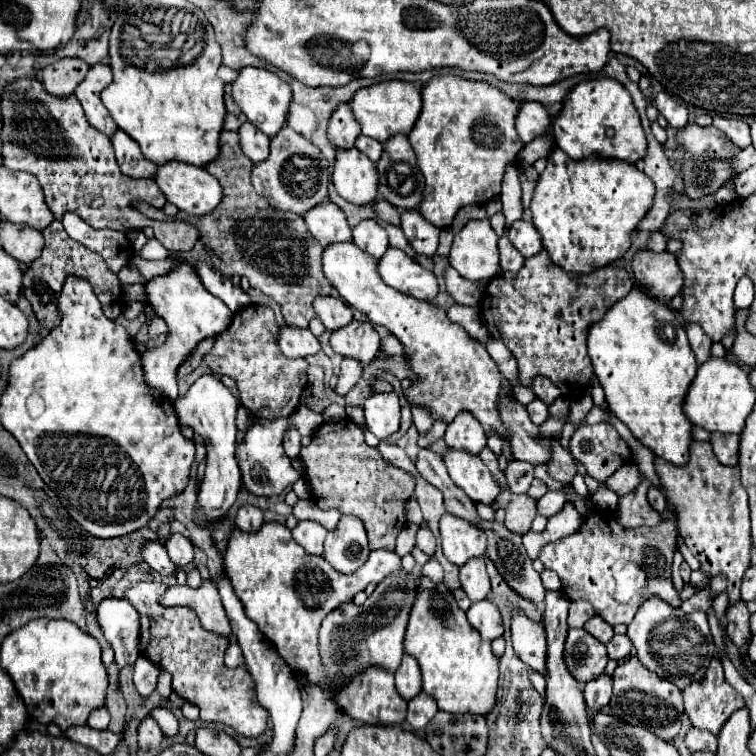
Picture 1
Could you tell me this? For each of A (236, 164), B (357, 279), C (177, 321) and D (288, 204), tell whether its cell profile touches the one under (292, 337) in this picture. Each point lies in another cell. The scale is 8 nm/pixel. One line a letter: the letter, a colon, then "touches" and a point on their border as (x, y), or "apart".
A: touches (296, 326)
B: apart
C: apart
D: apart

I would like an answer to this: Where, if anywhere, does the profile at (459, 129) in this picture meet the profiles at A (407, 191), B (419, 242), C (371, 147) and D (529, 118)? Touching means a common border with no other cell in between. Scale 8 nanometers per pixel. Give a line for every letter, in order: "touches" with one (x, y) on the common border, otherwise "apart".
A: touches (419, 170)
B: touches (428, 220)
C: apart
D: touches (516, 128)

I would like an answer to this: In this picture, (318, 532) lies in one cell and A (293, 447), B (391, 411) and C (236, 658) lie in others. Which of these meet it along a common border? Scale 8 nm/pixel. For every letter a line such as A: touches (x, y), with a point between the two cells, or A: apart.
A: apart
B: apart
C: apart

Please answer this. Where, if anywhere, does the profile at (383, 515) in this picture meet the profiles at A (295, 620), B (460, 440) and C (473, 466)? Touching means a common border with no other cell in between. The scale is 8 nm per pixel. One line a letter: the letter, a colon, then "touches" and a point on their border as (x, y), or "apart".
A: touches (383, 549)
B: apart
C: apart

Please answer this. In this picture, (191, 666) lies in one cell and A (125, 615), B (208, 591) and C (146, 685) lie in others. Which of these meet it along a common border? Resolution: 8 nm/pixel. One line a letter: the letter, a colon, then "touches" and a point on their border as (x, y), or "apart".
A: touches (139, 622)
B: touches (194, 613)
C: touches (151, 661)

